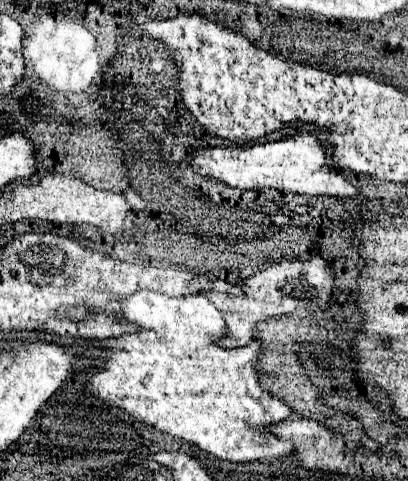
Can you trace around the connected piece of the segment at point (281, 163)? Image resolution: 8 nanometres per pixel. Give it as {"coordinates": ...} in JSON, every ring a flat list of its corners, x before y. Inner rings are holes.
{"coordinates":[[310,132,280,142,256,144,252,148,234,146,234,148,196,150,192,164,196,172,212,174,214,178,242,190,272,186,288,192,302,192,308,196,330,194,330,196,348,198,360,194,360,186,352,184,352,180,348,180,348,176,342,174,342,170,338,170,336,166,328,166,324,144]]}

